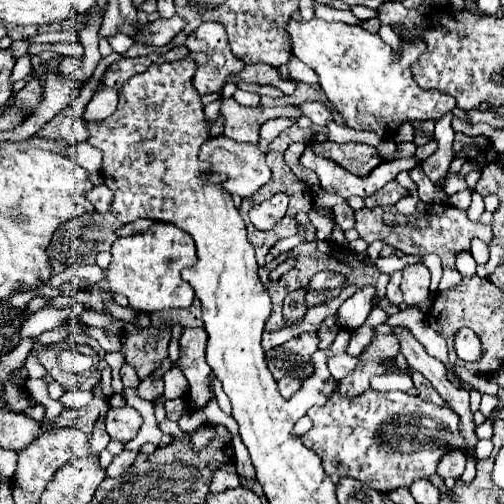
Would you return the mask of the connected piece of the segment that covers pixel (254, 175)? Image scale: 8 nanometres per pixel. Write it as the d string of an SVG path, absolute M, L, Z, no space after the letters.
M225 134L209 138L201 144L199 156L211 164L215 172L225 172L229 174L229 180L225 182L225 190L231 194L237 194L241 198L251 198L263 184L271 180L271 170L265 162L265 154L259 150L257 144L245 144L245 142L235 142L227 138Z

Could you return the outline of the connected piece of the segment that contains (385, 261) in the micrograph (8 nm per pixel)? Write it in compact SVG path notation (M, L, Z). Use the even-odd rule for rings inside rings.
M387 256L387 258L379 258L379 260L375 262L375 266L377 266L377 270L381 270L381 272L393 274L395 270L403 270L401 266L397 266L397 262L403 262L403 260L397 258L397 256Z

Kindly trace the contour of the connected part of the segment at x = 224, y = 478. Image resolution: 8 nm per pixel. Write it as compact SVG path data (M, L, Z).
M227 462L227 464L221 464L213 472L209 490L214 494L218 494L219 492L229 490L229 488L237 488L237 486L239 486L239 476L235 472L235 464Z

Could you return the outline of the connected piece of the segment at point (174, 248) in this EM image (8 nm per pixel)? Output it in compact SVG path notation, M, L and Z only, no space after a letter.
M153 224L149 230L117 238L111 248L113 260L109 264L107 280L113 292L121 292L129 298L135 310L159 312L169 308L189 308L193 304L195 292L183 282L181 270L197 262L193 238L173 224Z

